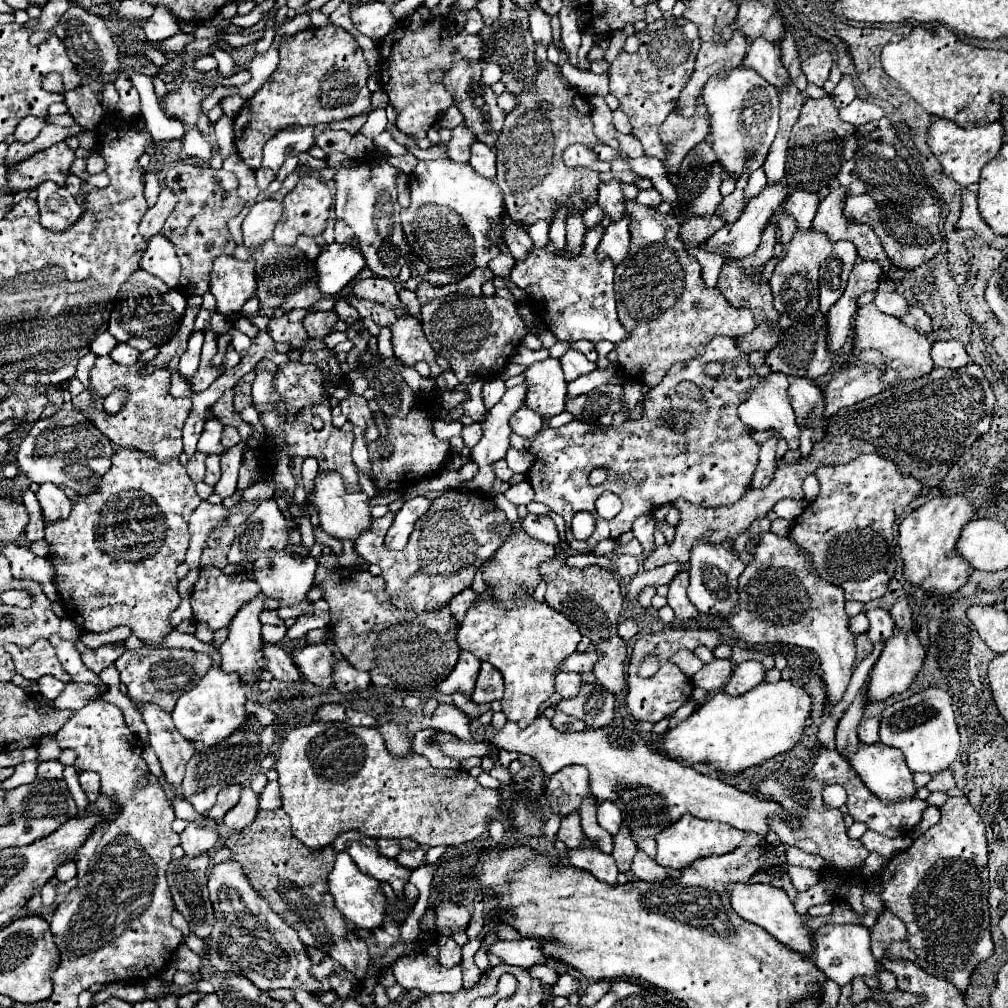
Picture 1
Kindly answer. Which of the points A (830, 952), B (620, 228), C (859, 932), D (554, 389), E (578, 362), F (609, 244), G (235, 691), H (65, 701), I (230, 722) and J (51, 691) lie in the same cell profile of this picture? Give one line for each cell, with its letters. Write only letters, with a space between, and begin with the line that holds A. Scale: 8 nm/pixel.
A C
B F
D
E
G I
H
J

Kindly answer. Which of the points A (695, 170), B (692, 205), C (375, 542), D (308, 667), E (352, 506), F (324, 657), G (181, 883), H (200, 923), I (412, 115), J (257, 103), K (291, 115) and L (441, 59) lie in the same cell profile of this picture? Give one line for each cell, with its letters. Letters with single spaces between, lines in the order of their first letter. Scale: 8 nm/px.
A B
C
D F
E
G H
I L
J K

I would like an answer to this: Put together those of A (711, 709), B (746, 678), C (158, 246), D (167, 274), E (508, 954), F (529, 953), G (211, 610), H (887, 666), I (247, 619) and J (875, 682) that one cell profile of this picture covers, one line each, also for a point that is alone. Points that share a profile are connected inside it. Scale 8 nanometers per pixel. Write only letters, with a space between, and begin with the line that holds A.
A
B
C D
E F
G
H J
I

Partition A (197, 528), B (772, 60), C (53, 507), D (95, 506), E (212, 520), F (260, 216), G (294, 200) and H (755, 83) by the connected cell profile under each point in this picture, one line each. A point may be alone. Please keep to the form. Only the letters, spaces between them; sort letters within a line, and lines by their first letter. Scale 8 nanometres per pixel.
A E
B
C
D
F
G
H

